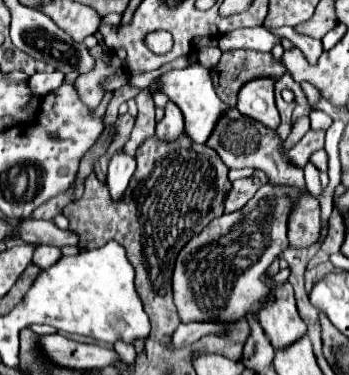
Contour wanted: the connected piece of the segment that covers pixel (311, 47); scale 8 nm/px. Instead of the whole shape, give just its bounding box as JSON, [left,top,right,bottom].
[271,27,323,65]

